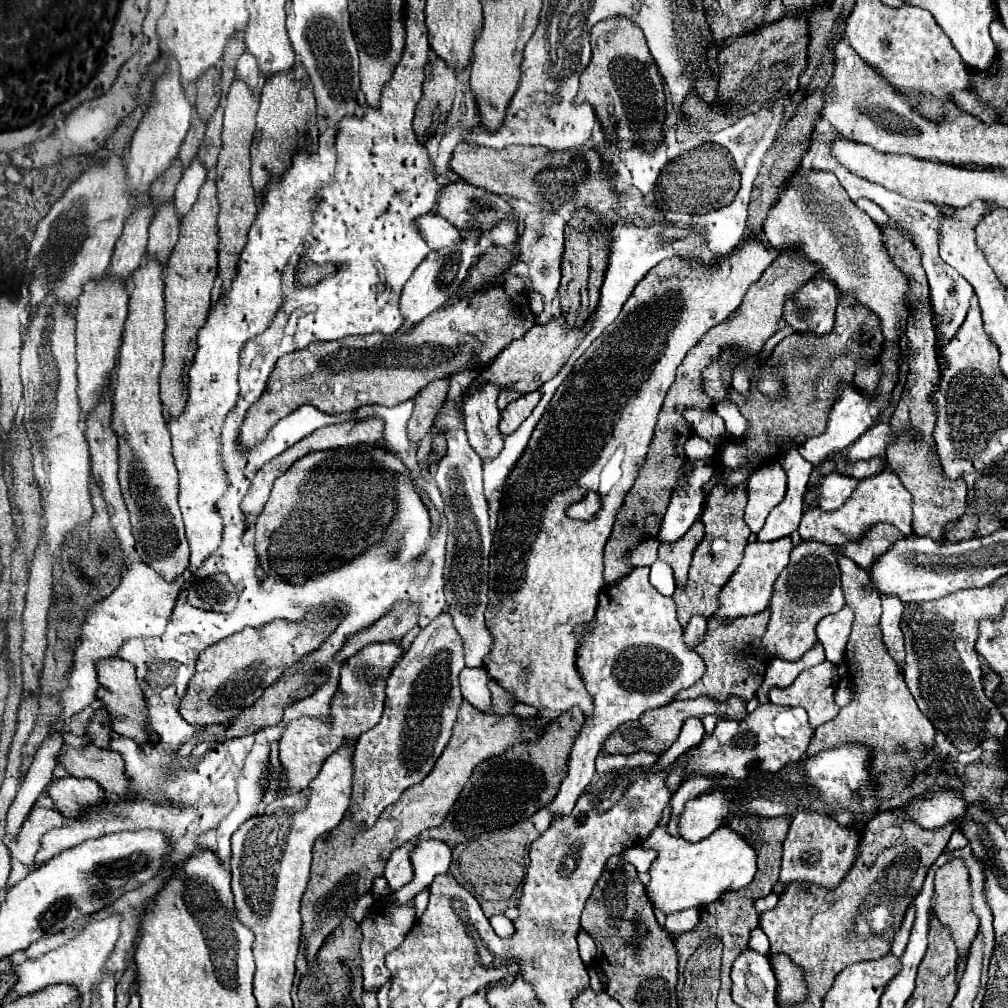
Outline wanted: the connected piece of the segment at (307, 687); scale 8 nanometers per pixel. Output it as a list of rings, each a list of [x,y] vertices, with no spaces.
[[[293,673],[285,679],[277,679],[251,707],[243,709],[243,713],[237,715],[237,719],[227,727],[225,737],[245,737],[257,733],[263,727],[277,725],[287,703],[309,697],[313,689],[319,687],[325,679],[327,677],[323,673],[313,677],[301,677],[299,673]]]

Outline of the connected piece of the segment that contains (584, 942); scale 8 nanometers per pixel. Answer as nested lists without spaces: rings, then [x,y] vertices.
[[[581,930],[577,936],[577,943],[582,961],[585,964],[591,963],[596,955],[596,945],[592,937],[584,930]]]

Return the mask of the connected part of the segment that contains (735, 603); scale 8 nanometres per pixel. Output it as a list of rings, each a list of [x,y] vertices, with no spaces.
[[[781,537],[781,539],[769,541],[769,543],[759,543],[759,541],[749,543],[741,565],[737,567],[737,571],[733,573],[729,583],[721,589],[721,595],[719,595],[721,605],[715,613],[715,617],[737,619],[737,617],[755,615],[755,613],[765,611],[769,607],[769,599],[773,595],[773,585],[775,585],[777,575],[789,565],[791,549],[793,549],[793,543],[789,537]]]

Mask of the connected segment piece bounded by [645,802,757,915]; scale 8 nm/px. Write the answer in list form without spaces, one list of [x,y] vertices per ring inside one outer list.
[[[669,802],[659,827],[651,833],[649,841],[645,841],[645,849],[655,849],[659,853],[649,869],[651,879],[645,889],[645,897],[649,899],[653,909],[659,909],[663,915],[677,913],[683,909],[699,909],[719,899],[725,891],[743,889],[753,881],[757,871],[755,849],[747,841],[743,841],[735,831],[721,827],[703,841],[691,843],[683,837],[675,839],[669,833],[665,833],[670,816]]]

